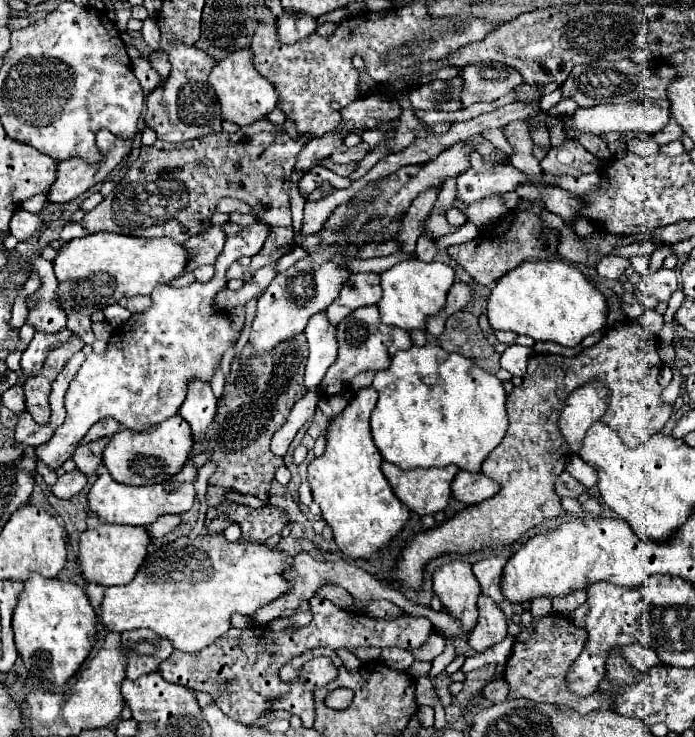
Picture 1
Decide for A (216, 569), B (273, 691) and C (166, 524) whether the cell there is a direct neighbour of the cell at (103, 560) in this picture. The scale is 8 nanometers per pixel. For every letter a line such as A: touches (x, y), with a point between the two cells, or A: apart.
A: touches (135, 573)
B: apart
C: touches (149, 533)

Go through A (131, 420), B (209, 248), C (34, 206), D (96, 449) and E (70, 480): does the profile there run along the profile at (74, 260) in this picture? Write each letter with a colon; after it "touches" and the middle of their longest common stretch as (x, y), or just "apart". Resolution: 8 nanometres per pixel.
A: touches (157, 285)
B: touches (186, 256)
C: apart
D: apart
E: apart

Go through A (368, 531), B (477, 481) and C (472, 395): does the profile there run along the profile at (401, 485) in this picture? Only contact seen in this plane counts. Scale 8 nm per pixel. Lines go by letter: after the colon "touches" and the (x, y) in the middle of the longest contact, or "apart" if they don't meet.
A: touches (391, 488)
B: touches (451, 483)
C: touches (420, 467)

